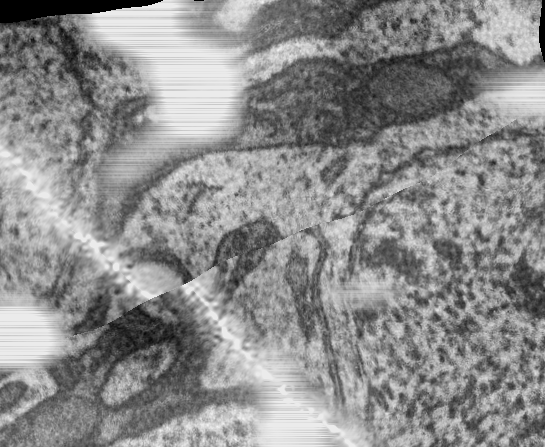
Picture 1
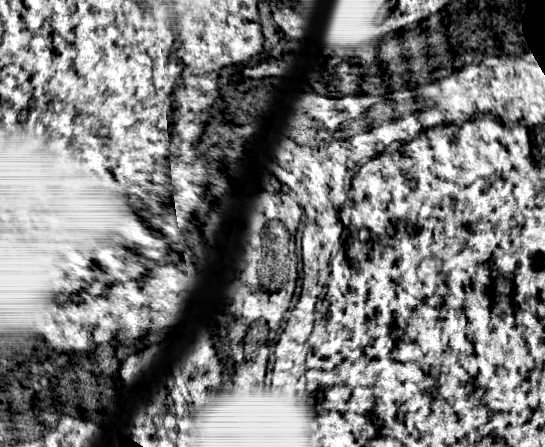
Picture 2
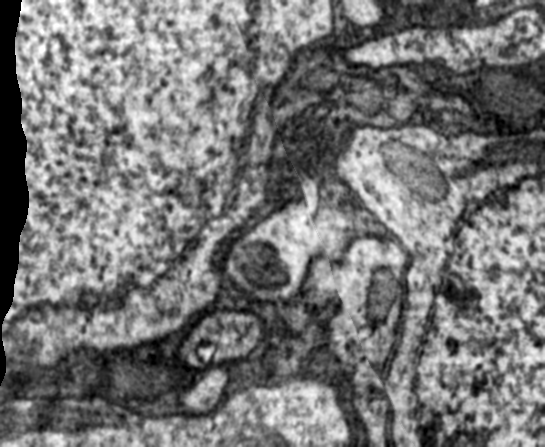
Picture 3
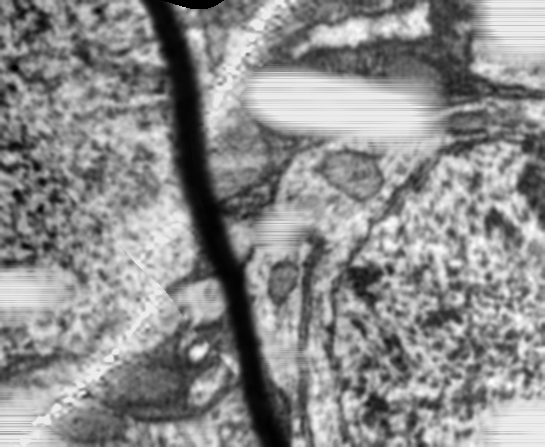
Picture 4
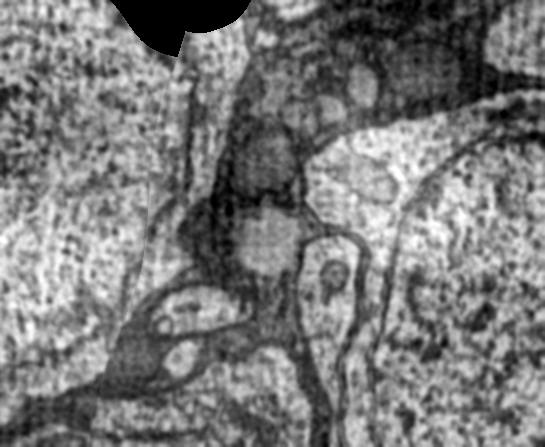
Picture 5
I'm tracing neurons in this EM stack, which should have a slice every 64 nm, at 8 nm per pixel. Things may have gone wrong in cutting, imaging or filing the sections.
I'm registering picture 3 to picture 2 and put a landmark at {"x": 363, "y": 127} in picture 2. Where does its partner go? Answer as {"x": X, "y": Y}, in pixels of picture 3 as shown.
{"x": 468, "y": 172}

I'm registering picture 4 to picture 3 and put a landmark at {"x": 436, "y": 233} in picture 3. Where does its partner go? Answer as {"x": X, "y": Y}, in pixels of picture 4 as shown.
{"x": 353, "y": 222}

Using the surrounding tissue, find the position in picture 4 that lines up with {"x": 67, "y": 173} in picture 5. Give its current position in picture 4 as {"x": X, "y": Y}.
{"x": 67, "y": 150}

